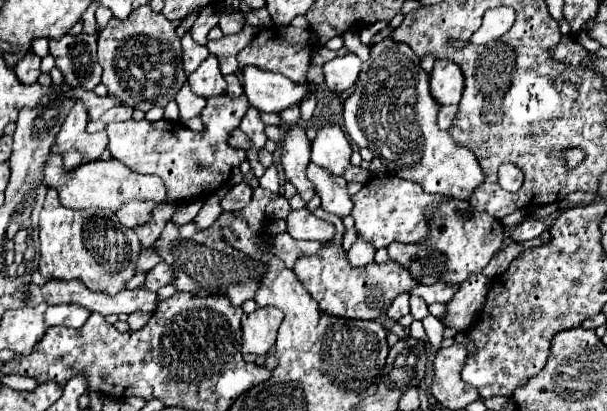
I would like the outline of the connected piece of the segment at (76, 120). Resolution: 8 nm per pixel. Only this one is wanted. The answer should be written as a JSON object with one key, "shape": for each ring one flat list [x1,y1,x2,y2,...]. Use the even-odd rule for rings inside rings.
{"shape":[[76,101,72,111,64,120,60,133,56,137,56,145,52,149,54,153,60,153,62,156,66,171,72,171,82,163,98,161,102,151,108,145,106,131,90,135,86,133,86,125,88,125,86,109,82,101]]}

